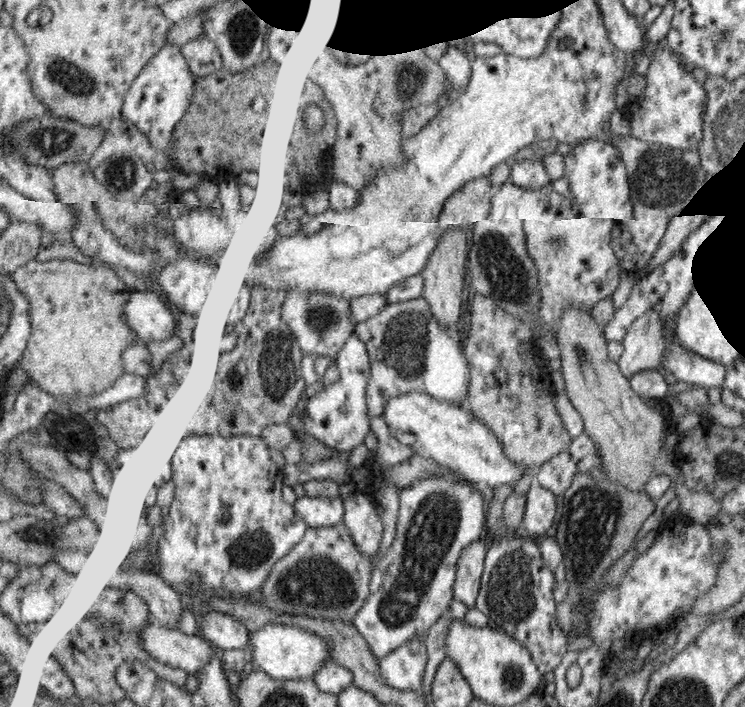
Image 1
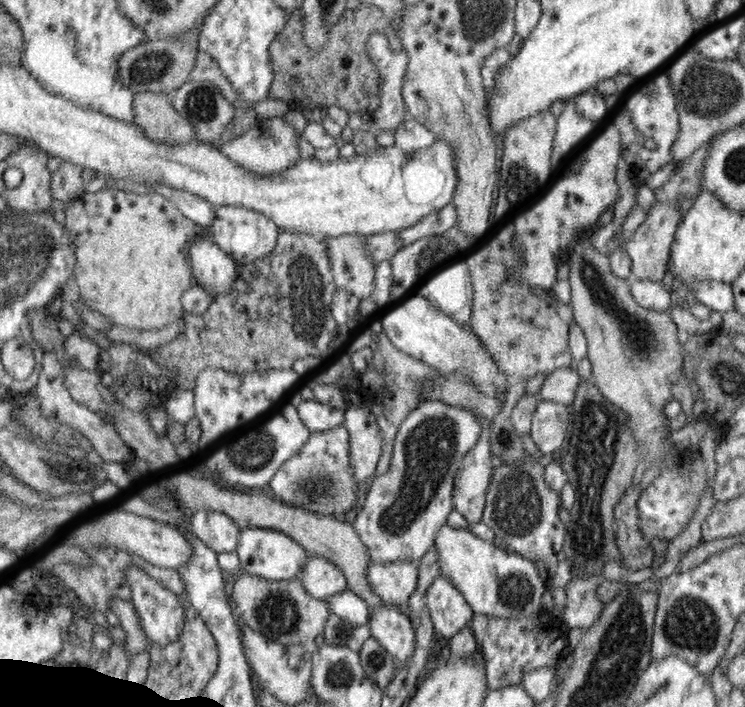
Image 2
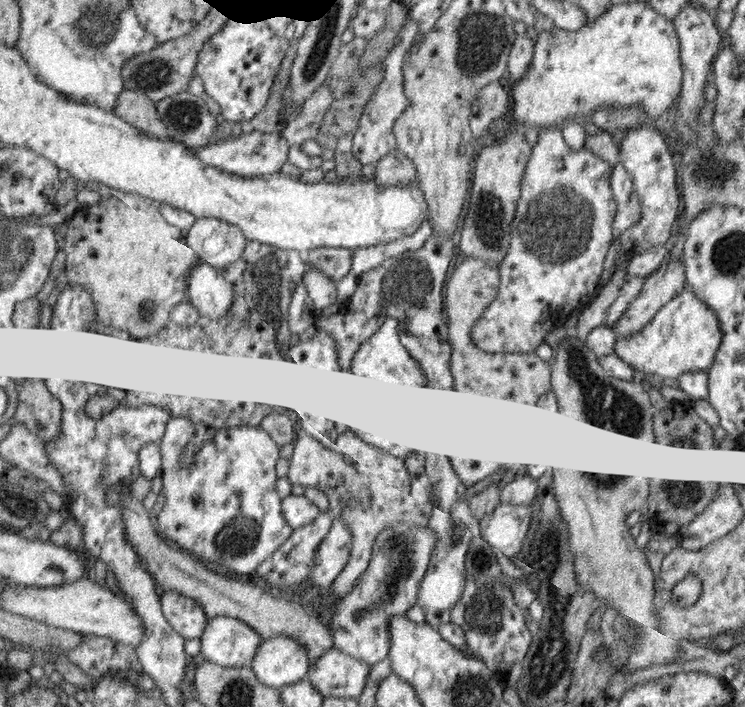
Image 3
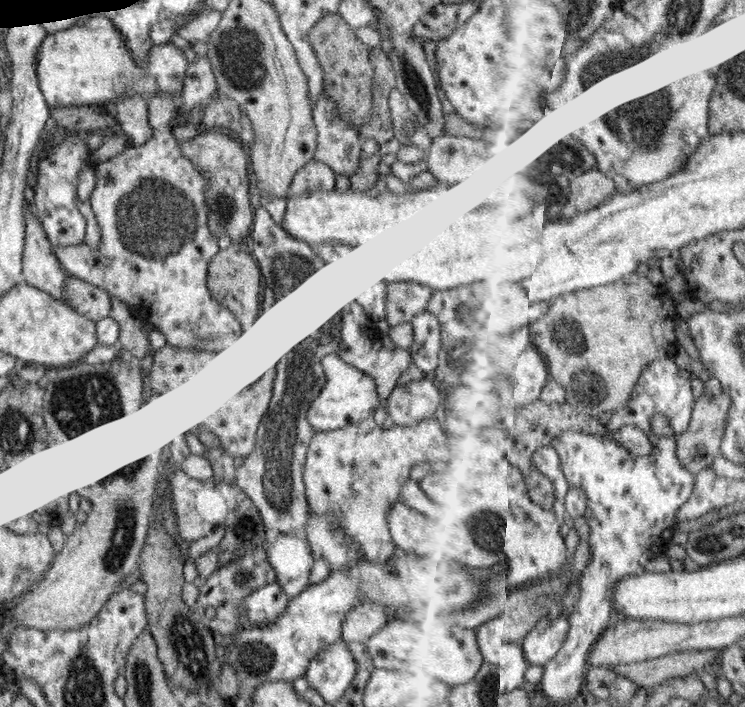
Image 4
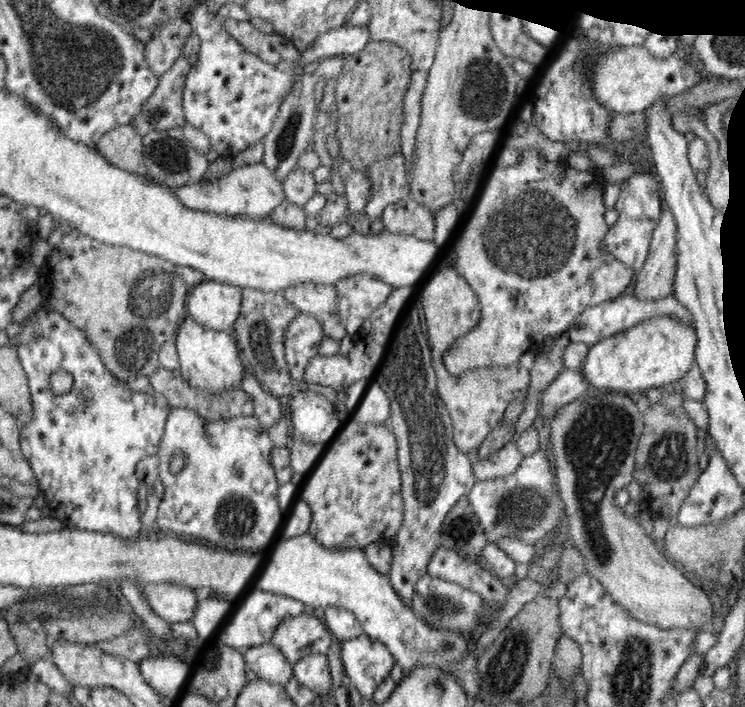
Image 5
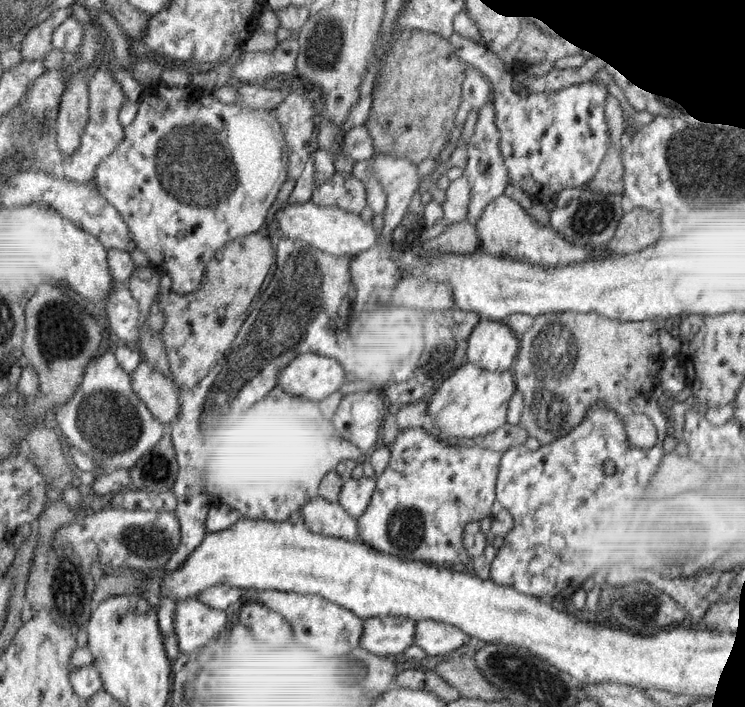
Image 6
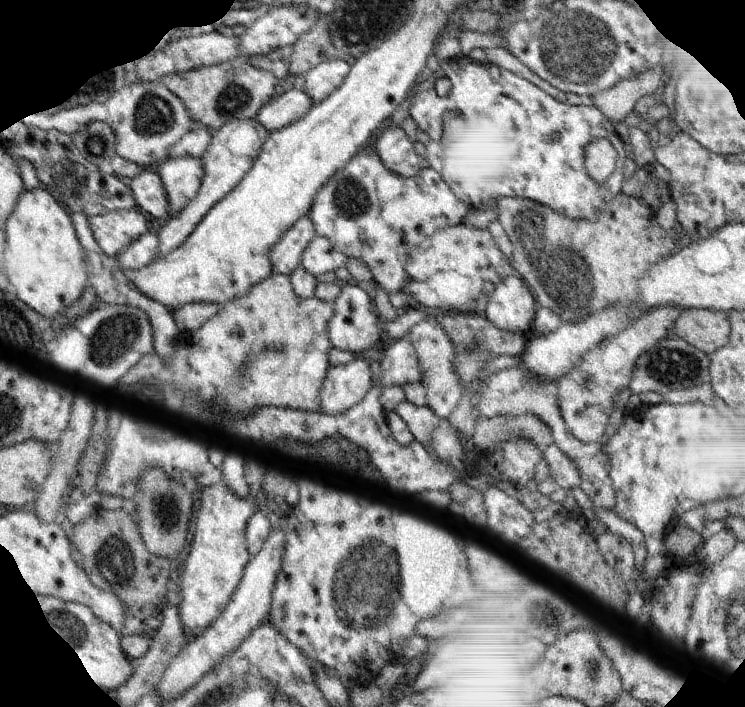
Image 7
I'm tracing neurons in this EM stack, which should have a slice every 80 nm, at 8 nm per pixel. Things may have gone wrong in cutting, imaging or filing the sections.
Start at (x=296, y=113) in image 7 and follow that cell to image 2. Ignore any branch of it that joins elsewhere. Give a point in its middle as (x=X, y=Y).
(x=272, y=555)

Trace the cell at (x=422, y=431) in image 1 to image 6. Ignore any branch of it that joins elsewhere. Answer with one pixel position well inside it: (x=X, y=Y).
(x=314, y=377)

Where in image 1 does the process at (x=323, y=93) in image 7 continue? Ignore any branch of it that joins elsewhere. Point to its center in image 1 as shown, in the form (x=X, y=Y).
(x=225, y=631)

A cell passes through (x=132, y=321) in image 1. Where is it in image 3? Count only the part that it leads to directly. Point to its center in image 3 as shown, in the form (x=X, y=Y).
(x=213, y=296)

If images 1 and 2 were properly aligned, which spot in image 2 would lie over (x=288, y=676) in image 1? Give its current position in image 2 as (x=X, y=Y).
(x=284, y=580)

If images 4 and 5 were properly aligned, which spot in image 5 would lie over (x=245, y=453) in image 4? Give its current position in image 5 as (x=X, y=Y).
(x=464, y=447)

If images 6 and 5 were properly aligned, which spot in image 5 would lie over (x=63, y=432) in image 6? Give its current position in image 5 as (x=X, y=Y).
(x=561, y=537)

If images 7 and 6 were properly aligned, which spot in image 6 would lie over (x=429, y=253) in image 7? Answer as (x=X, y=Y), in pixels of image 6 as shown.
(x=448, y=440)

